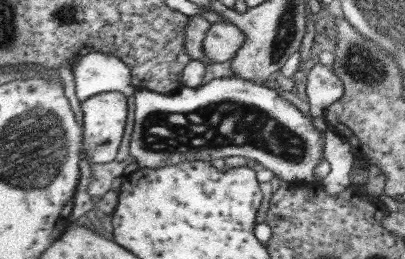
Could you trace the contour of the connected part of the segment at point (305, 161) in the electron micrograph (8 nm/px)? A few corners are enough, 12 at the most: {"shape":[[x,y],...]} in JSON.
{"shape":[[228,75],[136,91],[135,167],[241,156],[316,183],[324,134]]}

